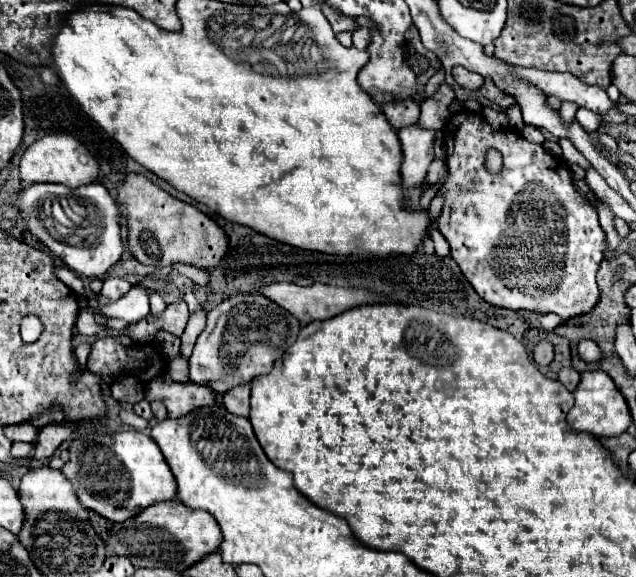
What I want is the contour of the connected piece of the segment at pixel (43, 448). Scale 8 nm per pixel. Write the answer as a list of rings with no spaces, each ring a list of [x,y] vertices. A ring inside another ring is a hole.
[[[50,422],[46,426],[40,428],[38,434],[38,442],[36,442],[36,452],[34,452],[34,460],[42,460],[42,458],[50,458],[54,454],[54,450],[70,438],[72,426],[64,426],[58,422]]]

